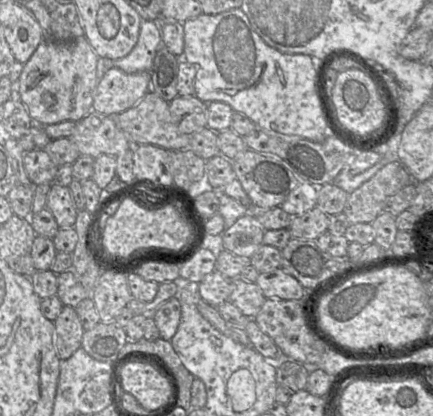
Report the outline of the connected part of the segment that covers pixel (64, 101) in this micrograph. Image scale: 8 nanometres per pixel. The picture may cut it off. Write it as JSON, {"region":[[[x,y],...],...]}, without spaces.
{"region":[[[85,36],[71,42],[44,39],[31,58],[23,64],[16,83],[21,102],[35,124],[47,126],[64,121],[78,122],[92,111],[98,84],[98,55]]]}

